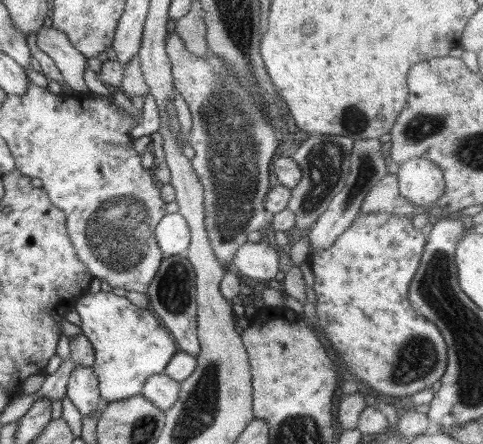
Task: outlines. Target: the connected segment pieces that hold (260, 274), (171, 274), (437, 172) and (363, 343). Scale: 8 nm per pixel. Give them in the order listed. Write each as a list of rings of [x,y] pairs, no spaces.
[[[266,239],[259,242],[246,241],[236,249],[232,268],[261,285],[267,284],[280,272],[276,247]]]
[[[164,255],[160,268],[149,284],[147,296],[154,308],[154,314],[169,330],[178,350],[195,357],[200,354],[200,343],[197,337],[197,288],[196,275],[192,263],[182,255]]]
[[[424,157],[404,161],[399,166],[396,175],[400,195],[414,203],[419,211],[437,204],[445,188],[440,167]]]
[[[382,211],[359,212],[330,248],[311,250],[309,254],[320,328],[324,330],[326,340],[336,346],[336,354],[342,358],[348,372],[356,376],[362,388],[372,388],[375,395],[381,393],[399,399],[408,398],[432,388],[447,367],[447,344],[442,333],[433,322],[416,314],[408,304],[408,284],[416,274],[426,236],[424,231],[414,227],[412,216],[398,217]]]

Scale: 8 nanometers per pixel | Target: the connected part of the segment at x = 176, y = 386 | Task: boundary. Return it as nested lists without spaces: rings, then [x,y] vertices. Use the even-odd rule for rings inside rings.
[[[165,372],[149,376],[142,387],[141,395],[159,410],[168,411],[177,401],[181,382],[170,378]]]

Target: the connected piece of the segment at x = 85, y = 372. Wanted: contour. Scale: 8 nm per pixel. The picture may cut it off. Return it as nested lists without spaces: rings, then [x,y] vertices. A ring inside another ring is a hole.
[[[78,365],[72,369],[68,379],[67,396],[82,416],[97,410],[100,399],[98,377],[92,367]]]

